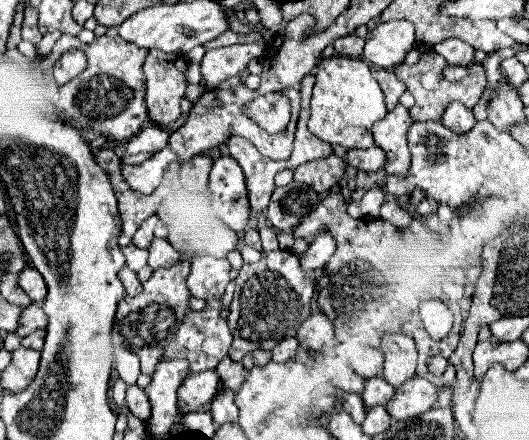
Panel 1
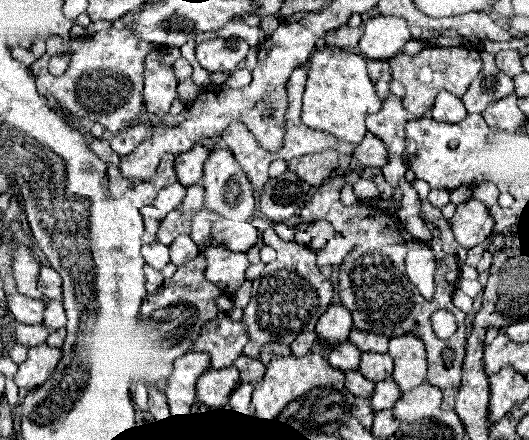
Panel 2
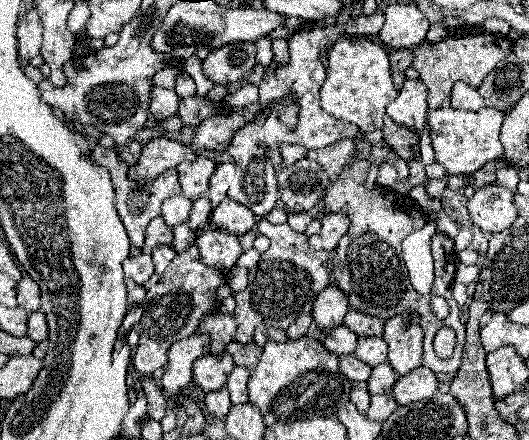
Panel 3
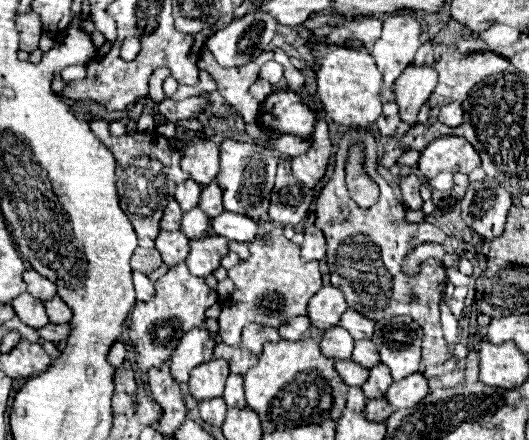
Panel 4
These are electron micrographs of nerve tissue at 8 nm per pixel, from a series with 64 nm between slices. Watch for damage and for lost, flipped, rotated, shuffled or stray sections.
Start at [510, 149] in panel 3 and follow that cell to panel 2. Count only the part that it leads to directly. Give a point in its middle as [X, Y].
[505, 114]

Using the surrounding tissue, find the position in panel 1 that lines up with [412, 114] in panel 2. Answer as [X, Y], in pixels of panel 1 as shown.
[418, 121]

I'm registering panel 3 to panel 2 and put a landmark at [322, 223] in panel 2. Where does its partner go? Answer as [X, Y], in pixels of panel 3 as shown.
[341, 213]

